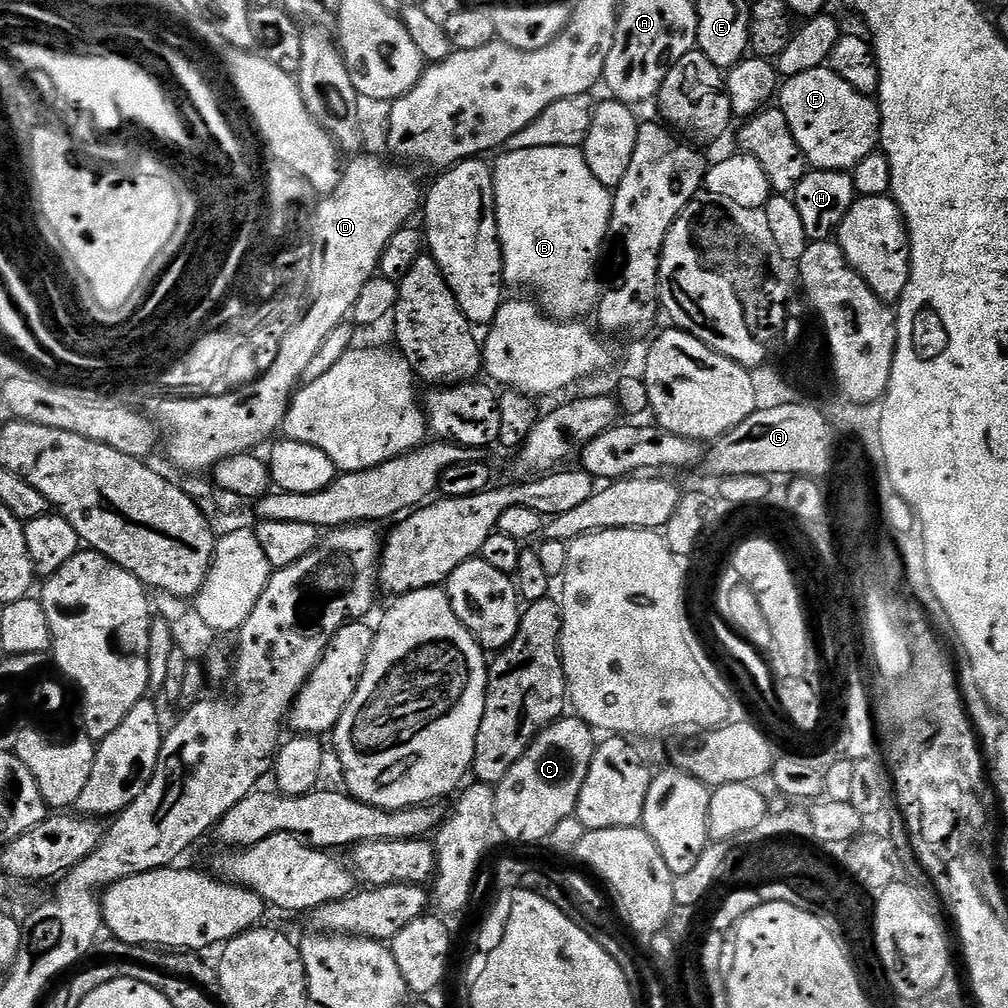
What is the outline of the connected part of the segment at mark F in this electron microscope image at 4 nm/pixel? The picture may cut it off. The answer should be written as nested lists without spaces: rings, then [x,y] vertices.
[[[831,67],[815,68],[806,74],[787,77],[786,86],[778,92],[778,107],[786,114],[786,122],[790,122],[790,130],[804,151],[813,169],[825,172],[843,172],[856,167],[866,154],[877,151],[880,138],[880,105],[873,97],[864,96],[850,82],[833,72]]]

